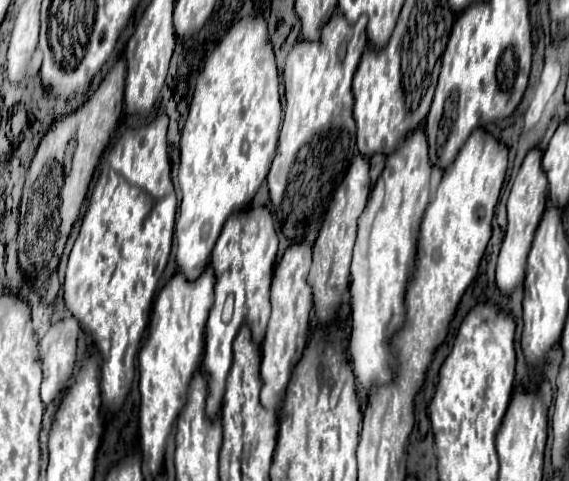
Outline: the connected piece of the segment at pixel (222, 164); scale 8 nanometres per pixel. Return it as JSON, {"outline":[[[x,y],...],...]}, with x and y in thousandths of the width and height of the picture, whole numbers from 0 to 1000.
{"outline":[[[432,33],[422,46],[415,46],[387,83],[380,104],[362,116],[359,146],[344,170],[334,237],[320,266],[316,358],[313,358],[313,374],[320,391],[320,424],[316,424],[316,445],[309,453],[309,499],[313,499],[309,545],[316,565],[330,582],[344,582],[359,565],[359,557],[366,553],[369,524],[380,507],[380,495],[397,453],[415,437],[429,437],[443,420],[464,370],[471,366],[478,328],[485,320],[492,254],[496,254],[496,216],[489,191],[489,150],[485,150],[482,108],[471,91],[467,46],[464,37]]]}

